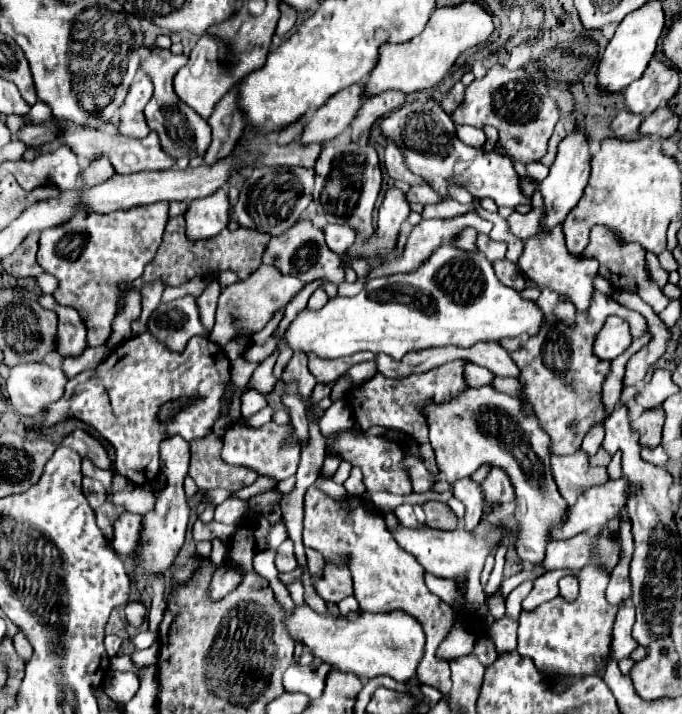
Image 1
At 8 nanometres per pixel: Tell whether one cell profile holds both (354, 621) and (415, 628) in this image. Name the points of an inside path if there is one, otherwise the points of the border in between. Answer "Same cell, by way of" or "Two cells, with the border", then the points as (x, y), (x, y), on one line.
Same cell, by way of (385, 622)

